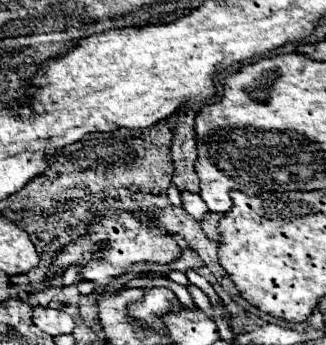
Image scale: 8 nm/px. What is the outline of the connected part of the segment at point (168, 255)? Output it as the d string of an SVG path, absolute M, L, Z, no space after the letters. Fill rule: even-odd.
M113 211L103 215L93 223L89 233L81 237L81 241L67 245L53 261L53 269L47 273L47 277L53 277L57 269L65 269L69 265L79 265L83 279L89 279L99 285L107 285L113 277L125 273L127 267L139 261L151 261L151 263L171 263L173 259L179 257L179 245L171 239L171 235L163 229L157 229L155 225L149 223L151 217L147 215L131 215L125 211ZM101 243L107 243L103 249L103 257L91 261L91 253L99 249Z

